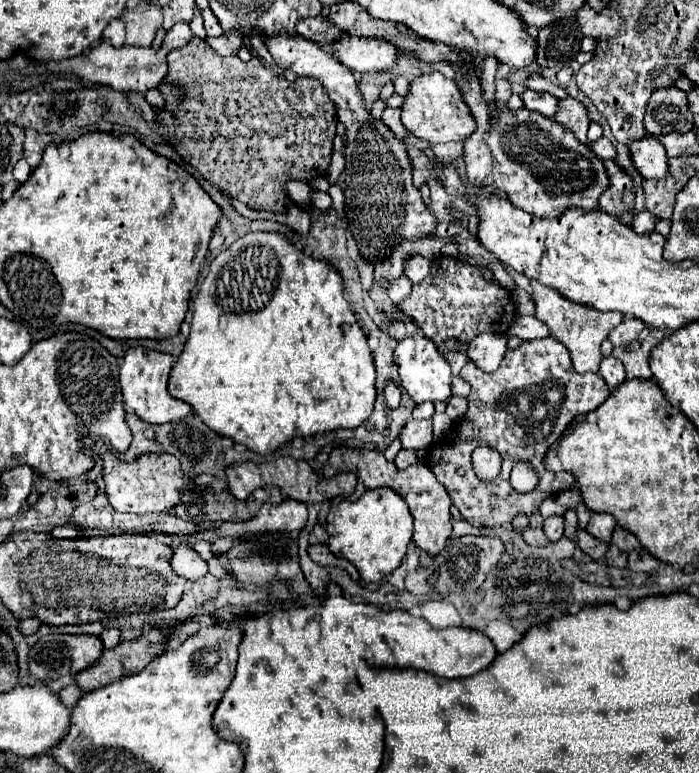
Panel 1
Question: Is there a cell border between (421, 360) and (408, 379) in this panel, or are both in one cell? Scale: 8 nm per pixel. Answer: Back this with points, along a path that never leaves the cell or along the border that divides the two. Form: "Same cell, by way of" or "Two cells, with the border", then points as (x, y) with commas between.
Same cell, by way of (417, 369)

